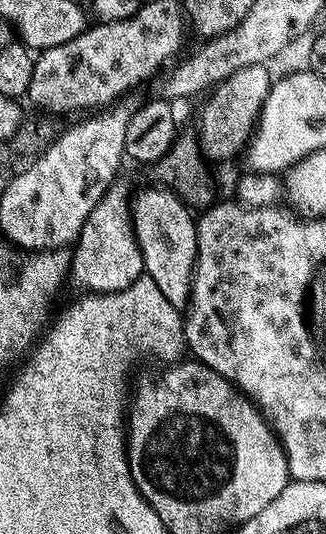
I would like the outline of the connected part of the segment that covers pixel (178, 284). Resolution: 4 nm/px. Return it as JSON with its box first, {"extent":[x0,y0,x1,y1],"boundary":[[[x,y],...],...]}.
{"extent":[131,185,197,309],"boundary":[[[164,185],[159,186],[144,187],[137,195],[135,192],[131,196],[132,228],[142,253],[144,275],[158,285],[162,297],[166,297],[170,305],[184,309],[192,300],[192,278],[196,272],[197,216],[175,191]]]}

